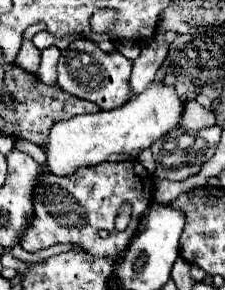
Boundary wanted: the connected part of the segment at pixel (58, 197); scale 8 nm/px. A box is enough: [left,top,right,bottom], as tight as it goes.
[19,158,153,260]

